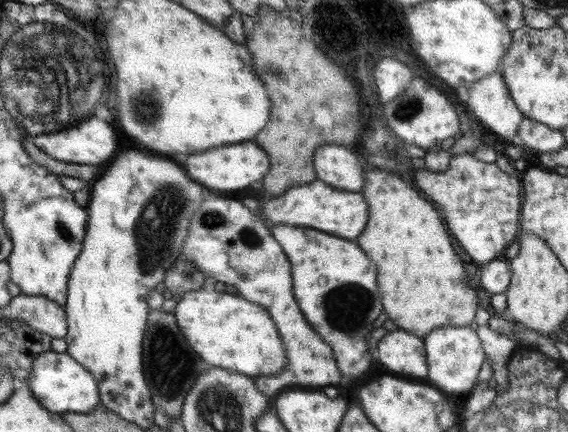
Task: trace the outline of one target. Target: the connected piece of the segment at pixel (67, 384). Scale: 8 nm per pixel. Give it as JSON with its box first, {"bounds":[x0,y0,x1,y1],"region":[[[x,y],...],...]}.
{"bounds":[25,350,100,413],"region":[[[53,350],[40,353],[32,363],[29,377],[25,383],[33,397],[51,413],[89,413],[96,408],[100,397],[97,382],[82,365],[79,365],[67,352],[57,353]]]}

